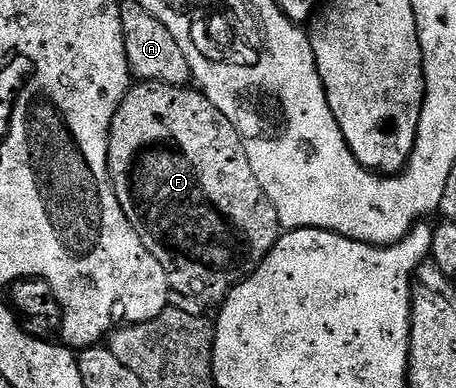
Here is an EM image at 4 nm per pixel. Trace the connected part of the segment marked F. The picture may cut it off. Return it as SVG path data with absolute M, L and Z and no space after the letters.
M162 81L134 84L125 94L109 123L109 182L123 207L123 215L135 227L143 247L159 259L169 276L174 294L216 306L225 300L238 281L249 276L275 247L283 232L279 215L271 207L271 199L255 179L245 154L239 131L231 127L231 119L193 87L168 85Z

